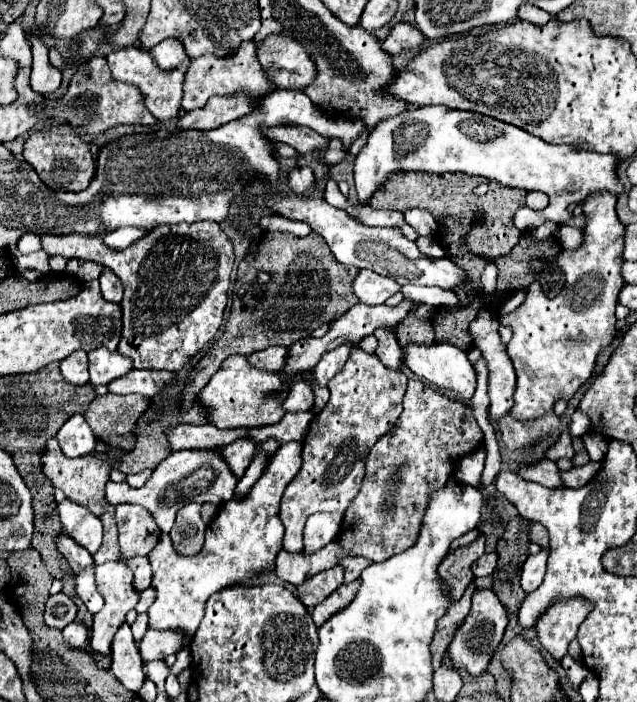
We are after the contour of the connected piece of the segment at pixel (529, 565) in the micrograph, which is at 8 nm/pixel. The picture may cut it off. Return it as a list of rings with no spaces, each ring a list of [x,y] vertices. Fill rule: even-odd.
[[[541,549],[539,555],[529,555],[525,565],[523,565],[523,573],[521,573],[521,589],[525,593],[533,593],[543,577],[545,577],[545,563],[547,563],[547,557],[549,557],[549,551]]]

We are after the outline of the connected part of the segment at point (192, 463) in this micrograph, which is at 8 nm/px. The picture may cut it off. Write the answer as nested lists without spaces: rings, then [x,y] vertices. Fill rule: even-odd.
[[[219,447],[213,449],[181,449],[173,451],[161,465],[153,471],[151,479],[141,487],[133,489],[127,483],[113,483],[107,481],[107,501],[111,505],[121,505],[121,503],[137,503],[145,507],[149,513],[153,513],[153,519],[157,521],[157,527],[161,533],[169,533],[169,529],[175,523],[177,511],[187,505],[189,501],[205,503],[211,501],[215,505],[223,505],[229,501],[235,493],[237,487],[237,477],[233,477],[229,465],[221,461],[221,455],[217,453]]]

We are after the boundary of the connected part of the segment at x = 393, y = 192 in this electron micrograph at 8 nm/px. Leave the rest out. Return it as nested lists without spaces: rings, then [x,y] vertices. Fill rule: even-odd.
[[[395,173],[373,193],[369,199],[375,209],[393,209],[393,211],[405,211],[405,209],[427,209],[435,219],[445,215],[457,215],[465,211],[483,213],[485,225],[473,227],[467,235],[467,247],[469,251],[483,255],[483,257],[501,257],[507,255],[519,241],[521,231],[513,225],[513,215],[517,209],[525,205],[525,189],[511,189],[503,187],[501,183],[473,177],[465,173],[445,173],[445,175],[429,175],[429,173]]]

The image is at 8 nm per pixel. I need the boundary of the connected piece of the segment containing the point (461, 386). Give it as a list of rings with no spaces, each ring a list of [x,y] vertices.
[[[409,343],[403,349],[403,357],[401,359],[403,359],[403,365],[411,373],[415,373],[417,377],[429,381],[439,391],[451,393],[459,401],[469,401],[473,397],[473,393],[475,393],[475,369],[473,369],[467,353],[457,349],[455,345],[449,345],[449,343],[433,343],[433,345]]]

